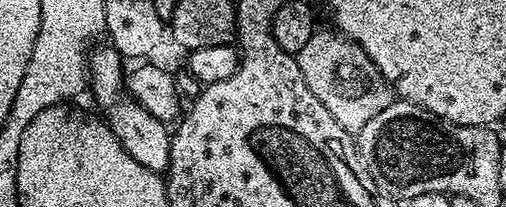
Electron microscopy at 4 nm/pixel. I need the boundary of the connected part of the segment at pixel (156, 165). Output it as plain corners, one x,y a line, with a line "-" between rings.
111,46
93,47
88,57
88,74
90,77
90,92
96,99
96,104
100,108
105,108
102,113
103,119
108,125
108,129
118,138
122,150
134,158
134,162
146,166
146,170
167,173
170,162
170,142
172,132
165,121
154,118
150,110
146,110
136,100
132,99
126,91
126,67
125,61

